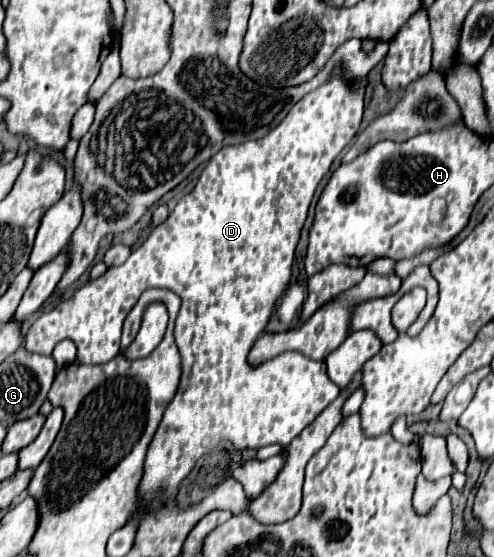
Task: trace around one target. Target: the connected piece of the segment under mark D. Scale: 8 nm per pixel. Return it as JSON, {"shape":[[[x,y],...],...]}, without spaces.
{"shape":[[[334,68],[334,72],[330,74],[330,78],[326,80],[324,86],[318,86],[316,90],[312,90],[310,94],[306,94],[300,102],[296,102],[292,106],[292,110],[288,112],[288,116],[262,140],[252,140],[252,142],[244,142],[244,144],[238,144],[238,146],[226,146],[222,148],[220,152],[214,154],[214,158],[208,160],[208,164],[204,166],[194,190],[190,194],[186,194],[178,206],[174,208],[174,212],[166,218],[164,224],[156,226],[156,230],[150,234],[150,238],[130,254],[130,258],[122,264],[122,266],[112,266],[106,270],[104,276],[96,278],[94,282],[82,286],[80,290],[74,292],[72,298],[60,302],[54,310],[42,314],[32,326],[30,330],[26,332],[26,350],[30,350],[32,353],[51,355],[51,349],[57,344],[57,338],[59,336],[68,336],[70,340],[74,340],[74,344],[78,346],[78,364],[106,364],[110,362],[112,358],[116,358],[120,354],[120,330],[122,330],[122,322],[126,318],[126,314],[132,310],[132,306],[136,304],[138,296],[146,290],[146,288],[168,288],[172,292],[176,292],[180,298],[182,298],[182,308],[180,308],[180,314],[176,318],[176,330],[174,330],[174,338],[176,338],[176,344],[178,344],[178,350],[180,350],[180,356],[182,356],[182,380],[180,380],[180,386],[178,386],[178,392],[174,396],[174,400],[170,402],[170,406],[166,408],[164,412],[164,418],[158,426],[158,432],[154,434],[152,442],[150,442],[150,448],[148,448],[148,454],[146,454],[146,466],[144,466],[144,478],[140,482],[140,492],[144,494],[144,498],[150,502],[152,508],[158,508],[162,506],[162,502],[170,496],[174,496],[180,488],[180,482],[190,474],[190,470],[194,468],[196,460],[208,452],[210,448],[214,448],[220,440],[230,440],[238,450],[242,448],[260,448],[260,446],[268,446],[268,444],[282,444],[282,446],[288,446],[308,424],[314,422],[314,418],[336,398],[336,394],[340,392],[340,388],[328,378],[326,374],[326,364],[324,362],[316,362],[316,360],[310,360],[306,356],[302,356],[300,352],[284,352],[256,368],[252,368],[248,364],[248,352],[256,340],[256,336],[260,336],[260,332],[264,330],[268,318],[270,318],[270,312],[274,310],[274,304],[276,300],[282,296],[282,292],[286,290],[288,286],[288,280],[290,280],[290,270],[292,270],[292,260],[294,260],[294,250],[296,250],[296,242],[300,238],[300,230],[304,226],[304,220],[308,216],[308,208],[310,208],[310,202],[312,202],[312,196],[316,192],[316,186],[318,182],[322,180],[322,176],[330,170],[330,164],[332,160],[338,156],[338,152],[342,152],[344,146],[350,144],[350,140],[354,138],[354,134],[358,132],[358,126],[360,126],[360,120],[362,120],[362,108],[364,108],[364,88],[366,88],[366,80],[358,80],[358,82],[350,82],[342,76],[342,70],[340,68]]]}

